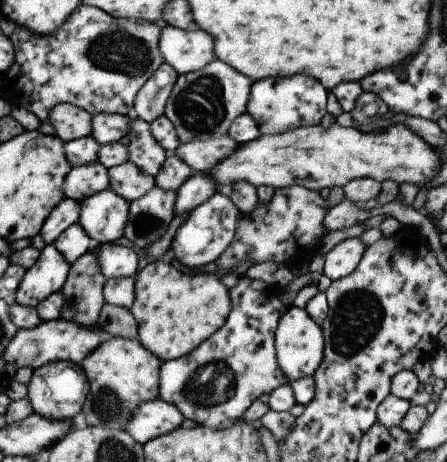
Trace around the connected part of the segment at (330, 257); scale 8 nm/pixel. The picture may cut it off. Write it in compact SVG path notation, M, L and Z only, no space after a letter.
M358 237L342 240L325 254L322 274L331 282L346 277L354 271L366 248Z

